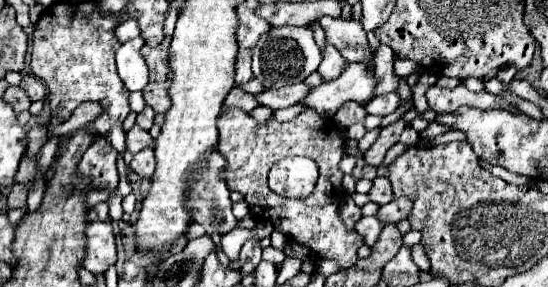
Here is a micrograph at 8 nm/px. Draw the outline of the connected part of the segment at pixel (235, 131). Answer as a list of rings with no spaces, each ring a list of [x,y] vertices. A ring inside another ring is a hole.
[[[227,108],[217,118],[219,128],[219,154],[227,160],[227,166],[221,170],[223,180],[229,190],[241,192],[249,204],[249,212],[255,220],[265,220],[275,226],[281,234],[297,244],[309,246],[319,258],[333,258],[339,266],[351,268],[357,262],[357,248],[363,244],[363,236],[355,230],[347,232],[339,216],[339,194],[343,172],[339,162],[345,154],[345,138],[333,120],[319,116],[315,110],[307,108],[295,120],[277,122],[269,118],[267,122],[257,122],[249,112],[241,108]],[[287,156],[309,156],[319,166],[319,180],[313,194],[307,200],[287,200],[277,196],[267,186],[269,168]]]

